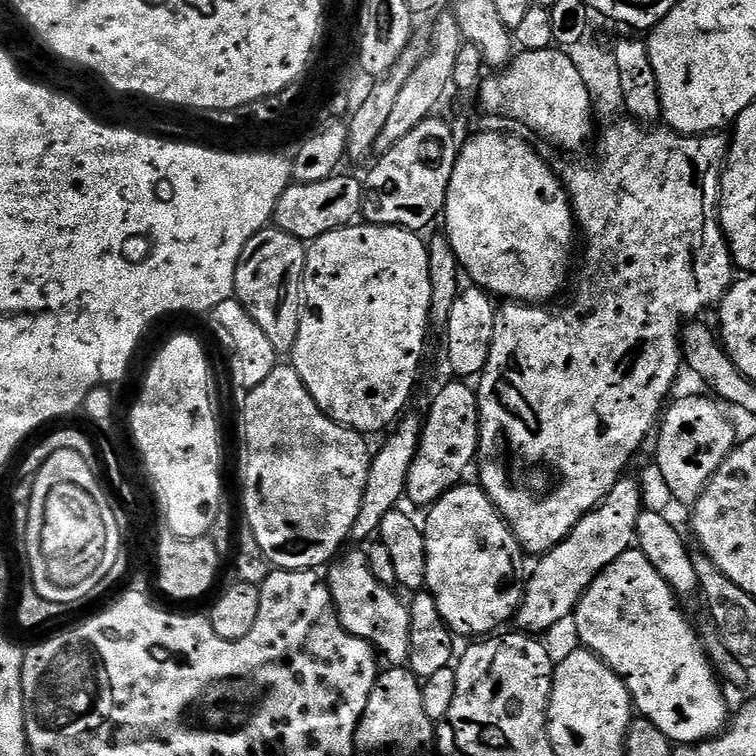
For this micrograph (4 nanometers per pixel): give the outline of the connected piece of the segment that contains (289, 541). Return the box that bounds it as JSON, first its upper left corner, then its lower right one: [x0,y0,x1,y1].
[244,366,373,572]

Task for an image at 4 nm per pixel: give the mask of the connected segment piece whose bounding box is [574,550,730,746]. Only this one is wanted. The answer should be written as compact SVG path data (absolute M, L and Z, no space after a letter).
M629 550L618 557L586 590L578 602L574 613L579 643L588 651L596 653L605 660L624 680L628 693L632 696L635 711L643 719L666 734L673 745L687 746L701 744L725 731L730 724L728 704L724 701L724 692L720 689L720 680L704 653L704 644L698 633L692 629L686 613L680 609L681 601L662 574L652 565L650 558L639 550Z

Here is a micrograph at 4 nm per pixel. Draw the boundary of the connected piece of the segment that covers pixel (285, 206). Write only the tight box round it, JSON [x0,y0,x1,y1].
[274,174,366,242]

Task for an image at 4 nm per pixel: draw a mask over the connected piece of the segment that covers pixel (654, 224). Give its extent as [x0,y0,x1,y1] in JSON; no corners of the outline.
[478,118,734,554]

